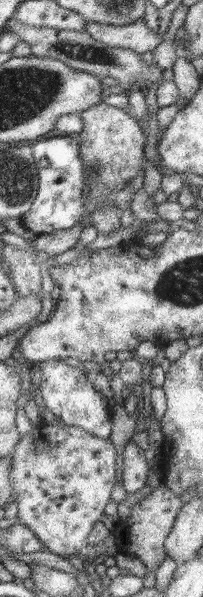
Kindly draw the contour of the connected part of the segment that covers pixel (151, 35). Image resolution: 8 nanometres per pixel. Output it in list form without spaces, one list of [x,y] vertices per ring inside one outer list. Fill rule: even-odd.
[[[144,18],[126,26],[88,23],[85,31],[103,45],[127,48],[138,54],[153,51],[163,41],[163,34],[152,32],[146,26]]]

